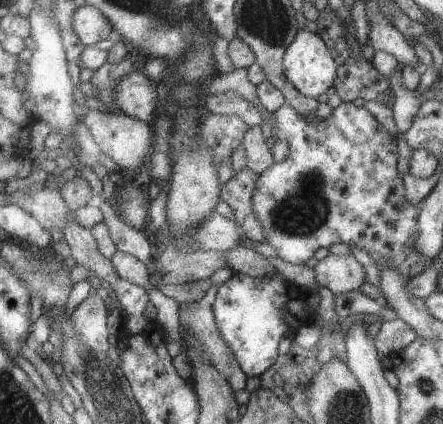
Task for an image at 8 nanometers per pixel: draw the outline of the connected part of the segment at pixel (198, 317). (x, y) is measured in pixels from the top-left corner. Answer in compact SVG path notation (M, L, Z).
M213 284L199 301L181 304L181 322L182 326L188 327L205 344L205 349L211 354L216 368L233 390L242 390L247 376L224 342L215 317L213 304L218 298L218 291L219 285Z

